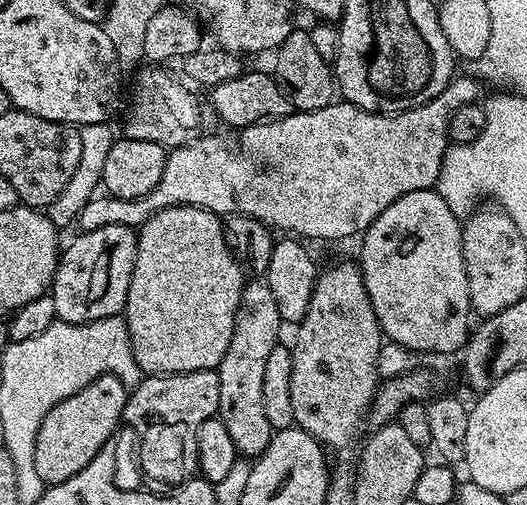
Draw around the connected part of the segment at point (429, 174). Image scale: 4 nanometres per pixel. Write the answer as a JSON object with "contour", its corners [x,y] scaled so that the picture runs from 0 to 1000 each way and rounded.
{"contour":[[[896,147],[861,149],[854,158],[852,168],[843,174],[825,194],[818,194],[818,202],[810,202],[803,210],[787,210],[774,214],[763,222],[698,222],[687,214],[676,214],[672,206],[660,202],[634,202],[613,210],[596,222],[567,222],[558,220],[548,230],[539,230],[528,238],[501,238],[497,246],[478,246],[467,253],[455,255],[448,263],[450,277],[425,277],[419,269],[389,269],[376,267],[372,275],[361,279],[342,293],[330,293],[313,311],[313,327],[309,329],[309,352],[302,360],[302,368],[294,368],[294,376],[287,376],[271,392],[218,392],[209,384],[192,384],[182,392],[173,394],[157,408],[150,430],[150,448],[154,459],[171,459],[173,455],[190,455],[195,448],[241,448],[243,451],[260,455],[269,444],[275,444],[302,416],[311,412],[330,412],[332,408],[370,408],[372,412],[391,412],[395,420],[408,420],[421,432],[436,428],[480,428],[488,436],[495,436],[510,446],[512,453],[524,455],[533,463],[554,463],[564,471],[586,475],[655,475],[660,467],[691,461],[694,451],[712,440],[712,432],[719,432],[719,424],[727,424],[727,416],[734,416],[734,408],[742,408],[742,400],[750,400],[757,392],[765,392],[765,384],[780,384],[782,380],[805,380],[820,374],[833,352],[833,337],[844,329],[844,299],[856,291],[852,273],[852,236],[861,230],[867,220],[879,210],[911,200],[915,160],[907,158]]]}

